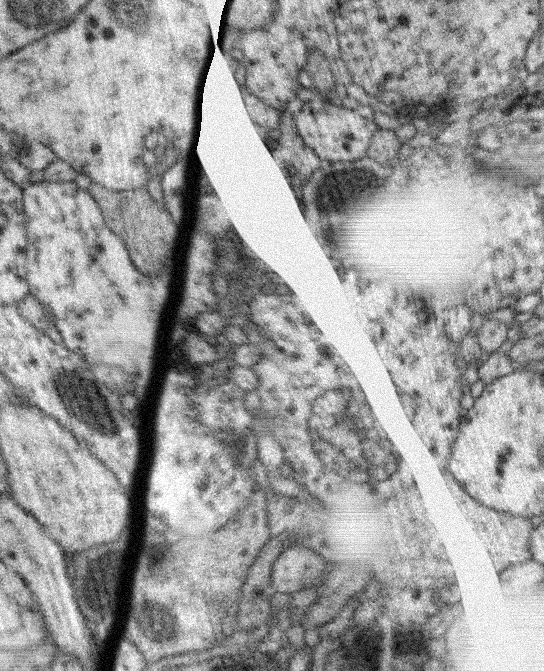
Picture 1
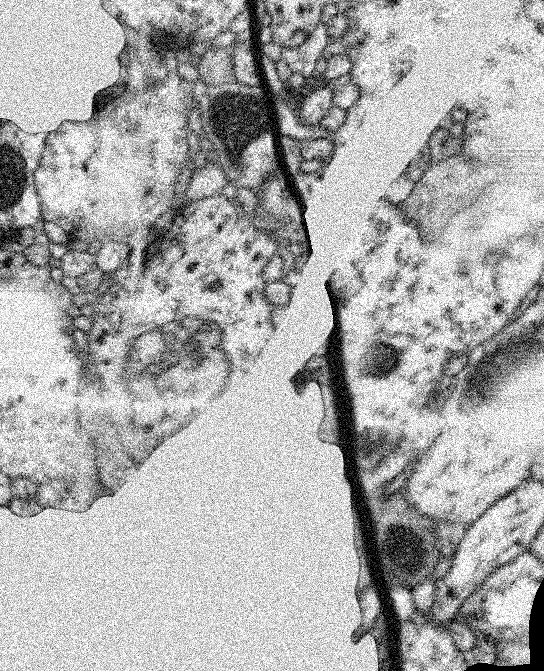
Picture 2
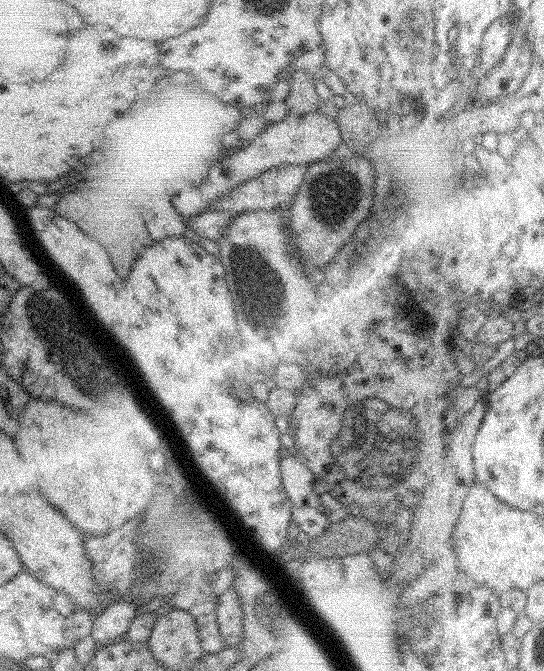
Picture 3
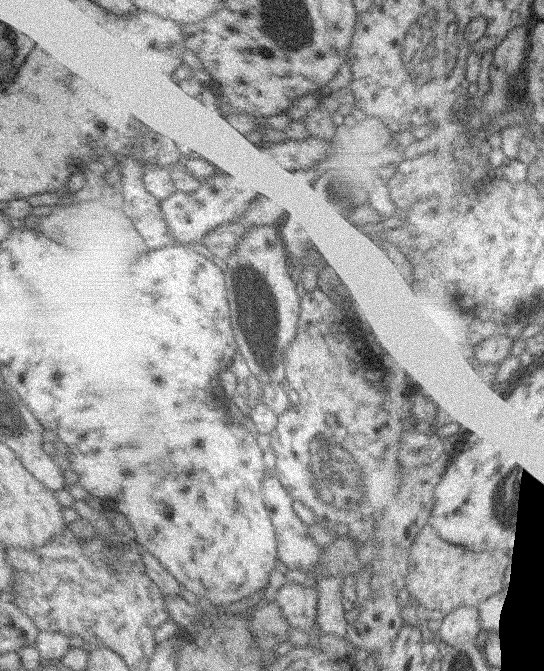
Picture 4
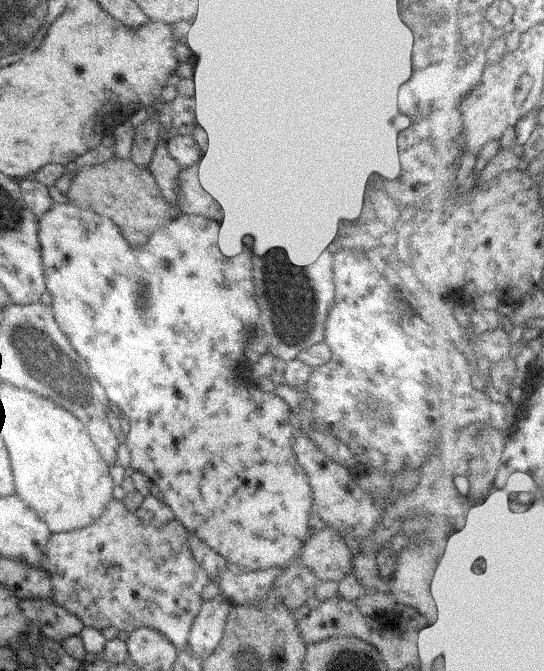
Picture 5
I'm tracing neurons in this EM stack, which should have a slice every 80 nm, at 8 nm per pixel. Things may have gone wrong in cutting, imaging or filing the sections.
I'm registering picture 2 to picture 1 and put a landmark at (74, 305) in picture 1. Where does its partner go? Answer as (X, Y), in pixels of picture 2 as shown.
(490, 289)

